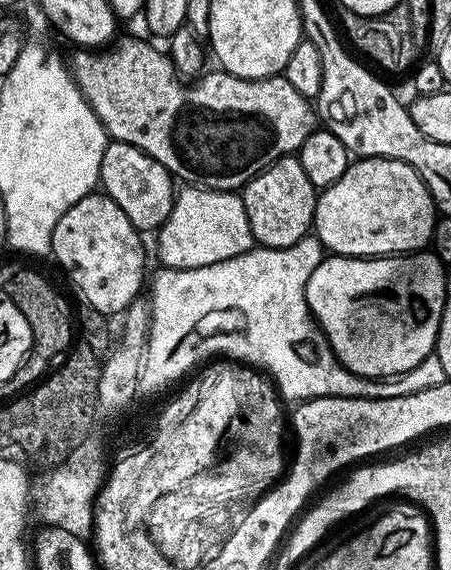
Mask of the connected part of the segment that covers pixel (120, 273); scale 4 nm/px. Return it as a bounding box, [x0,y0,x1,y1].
[51,191,145,315]

